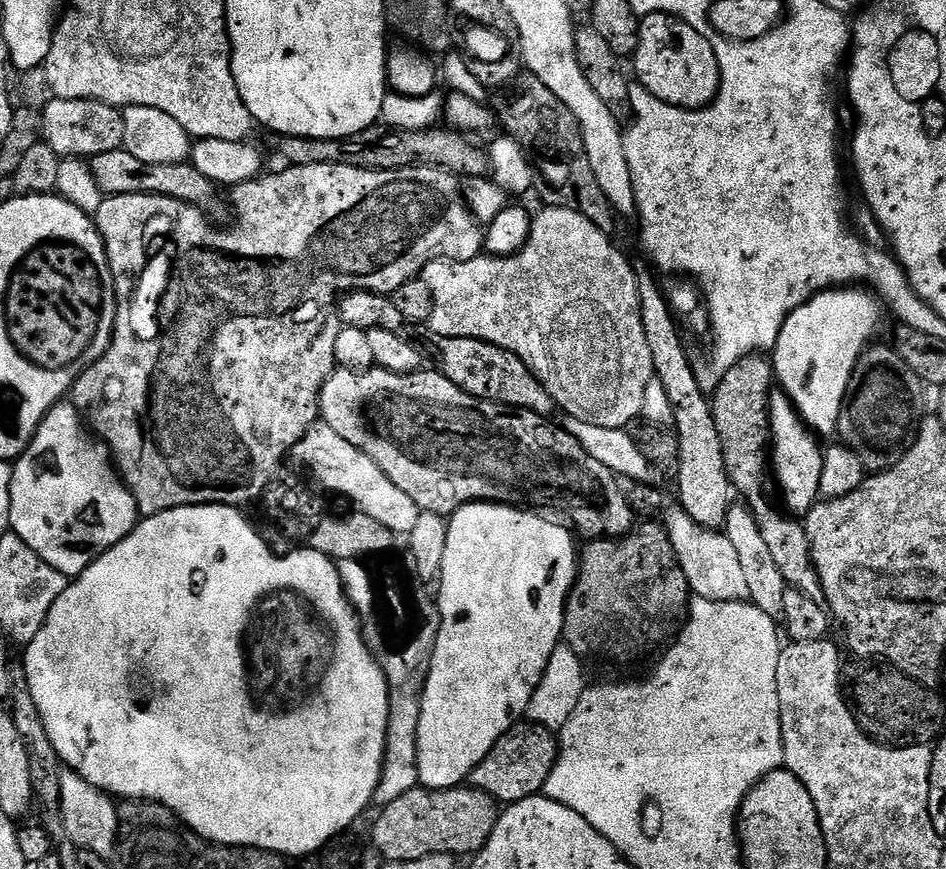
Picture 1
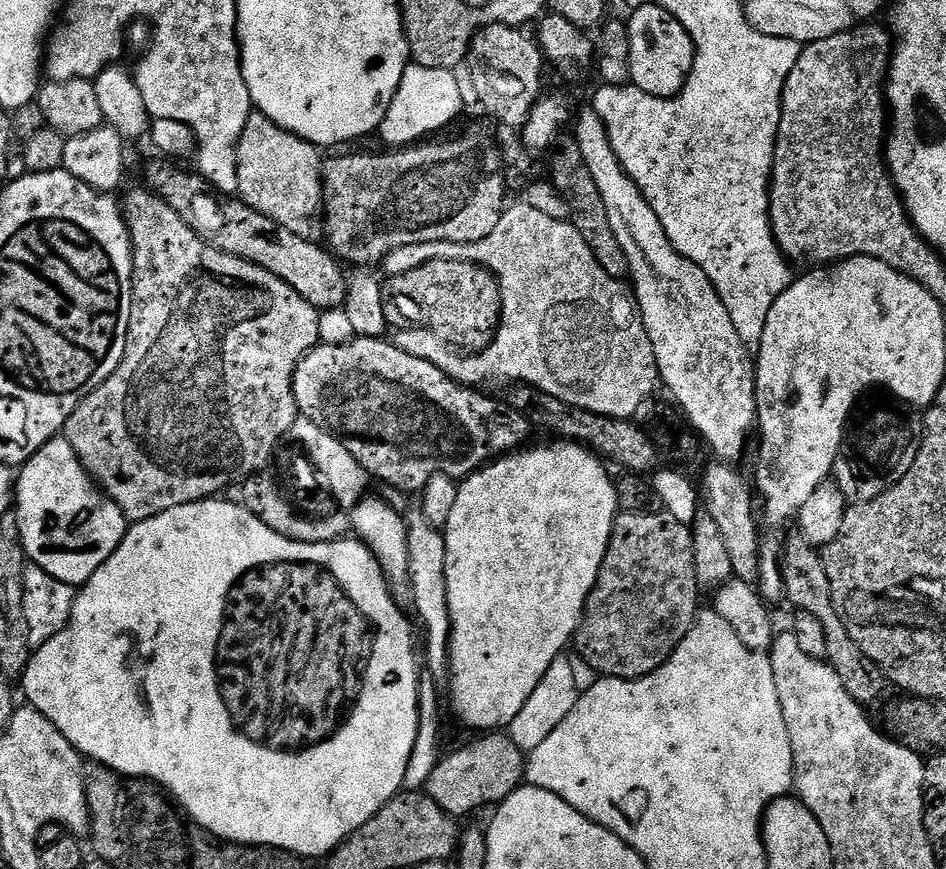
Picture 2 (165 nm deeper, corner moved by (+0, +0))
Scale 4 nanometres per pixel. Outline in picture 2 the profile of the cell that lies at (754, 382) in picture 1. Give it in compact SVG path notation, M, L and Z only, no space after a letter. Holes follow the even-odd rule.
M793 534L784 552L782 548L779 561L787 603L792 603L801 613L813 615L822 624L823 633L826 634L826 663L835 670L838 678L842 678L842 686L846 686L848 693L862 706L874 703L884 692L886 677L873 660L862 654L862 650L854 642L854 638L850 638L846 626L840 621L840 615L834 606L830 578L826 578L823 555L810 542L806 542L803 536Z

